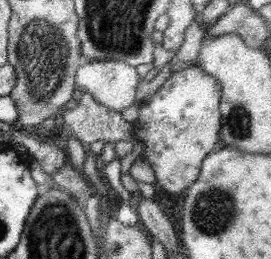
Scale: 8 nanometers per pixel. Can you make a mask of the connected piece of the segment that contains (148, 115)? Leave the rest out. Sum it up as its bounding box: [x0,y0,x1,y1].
[132,64,222,195]

